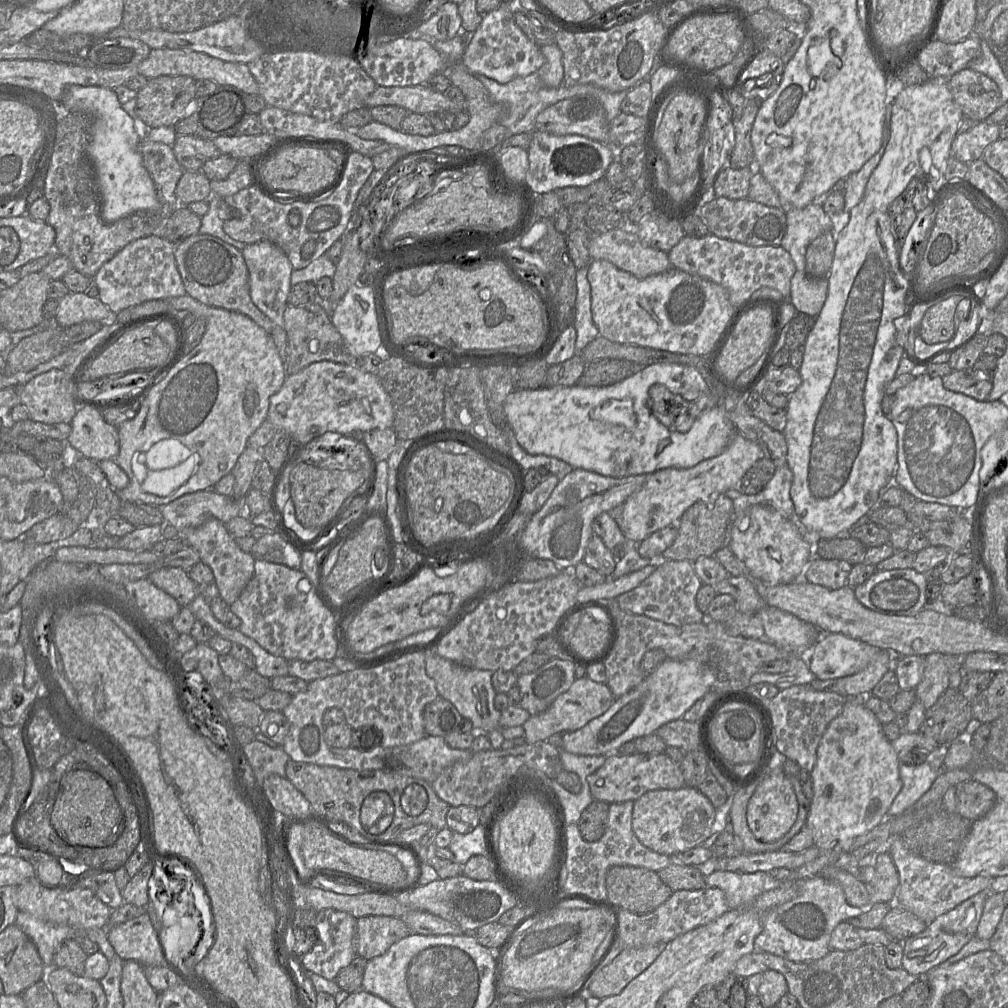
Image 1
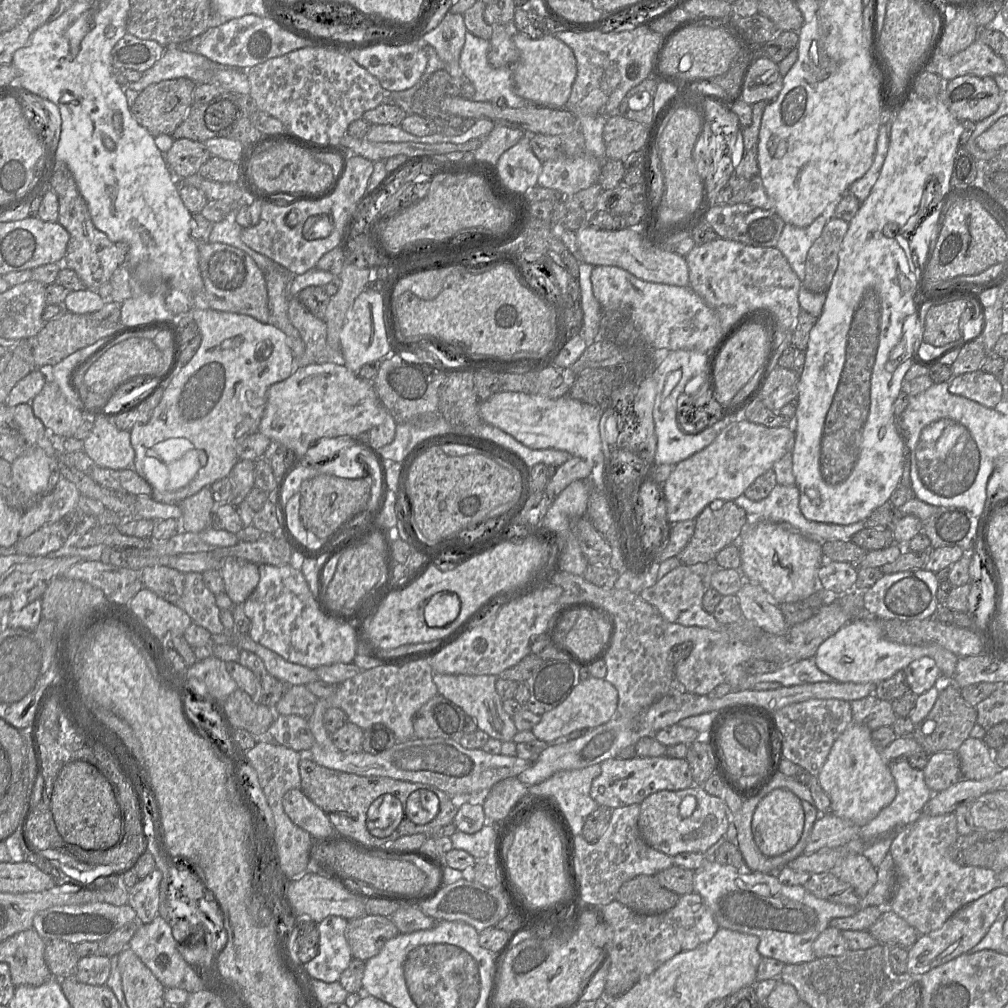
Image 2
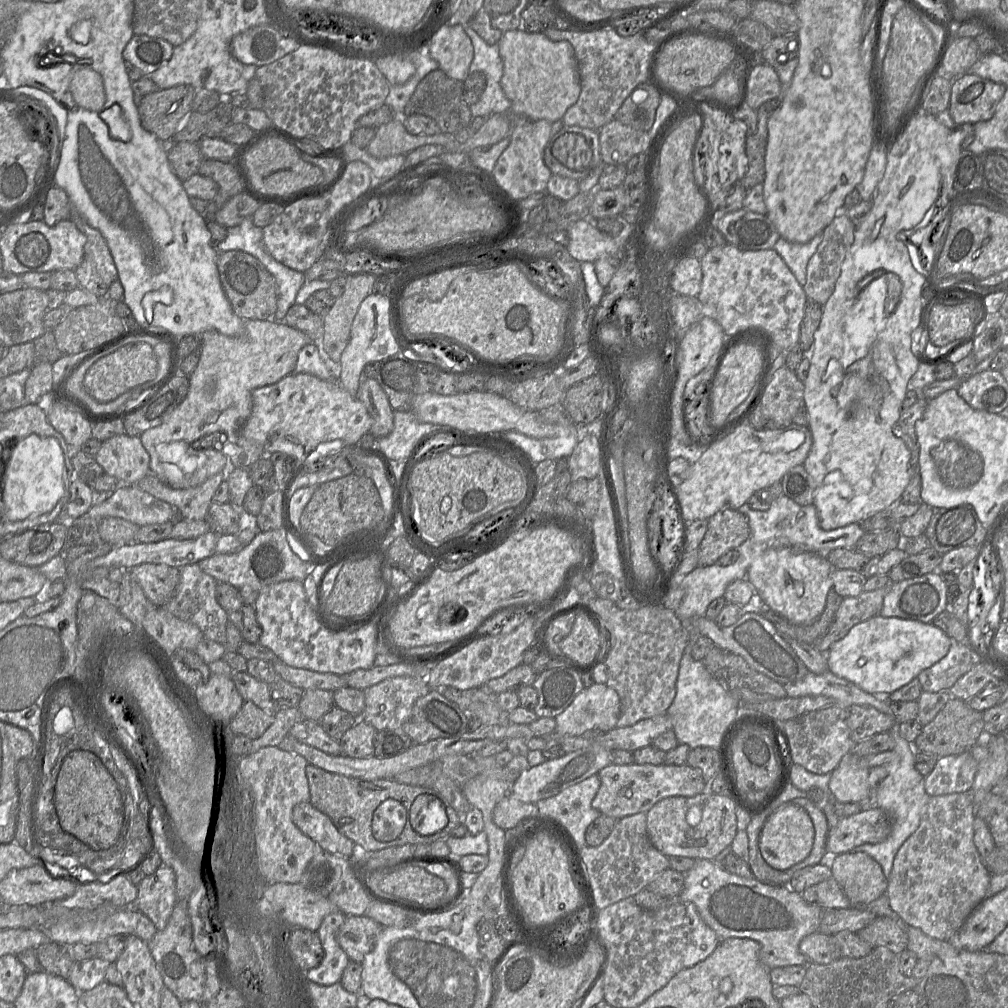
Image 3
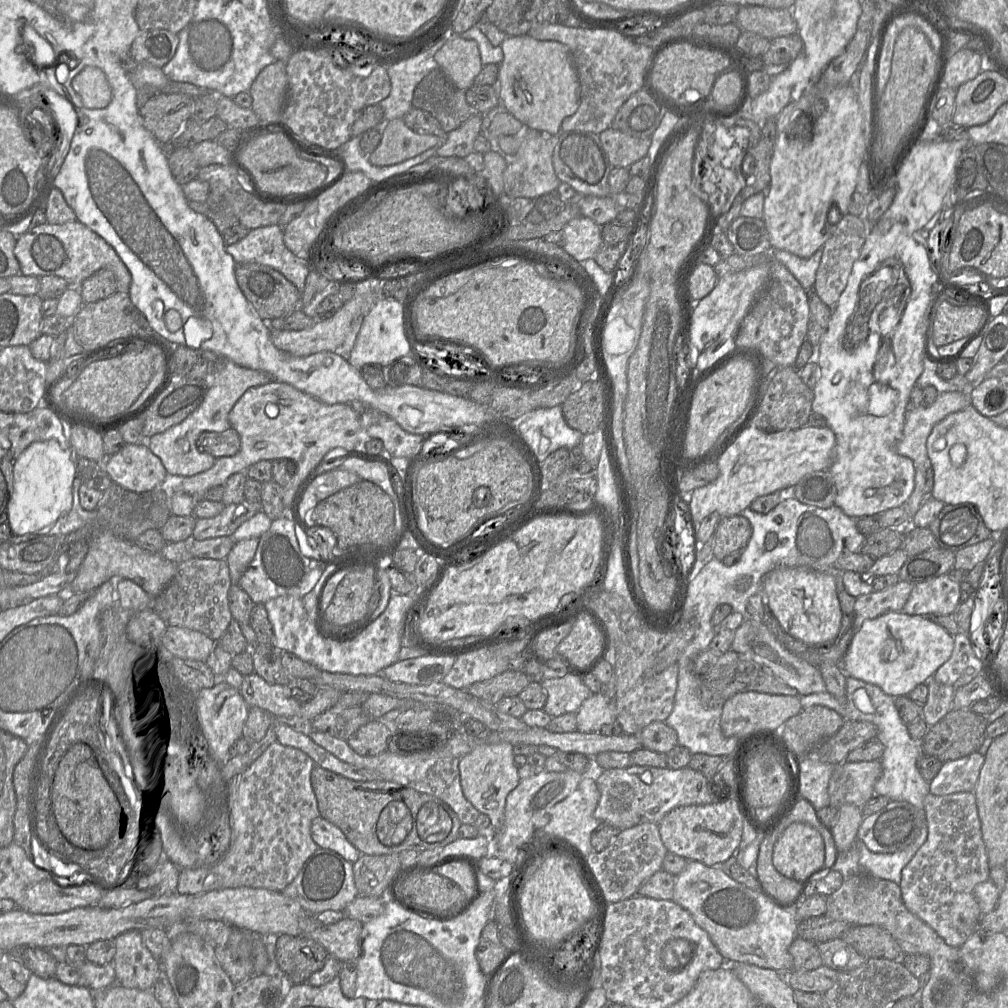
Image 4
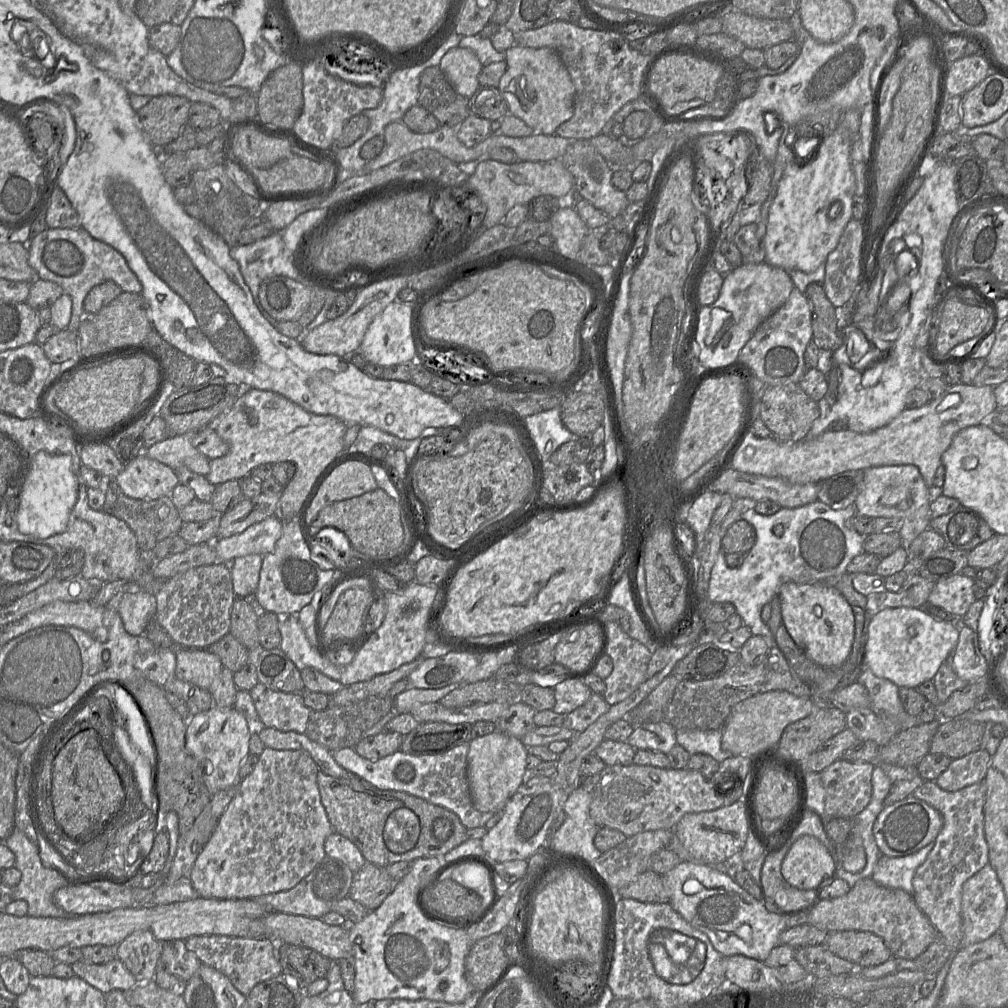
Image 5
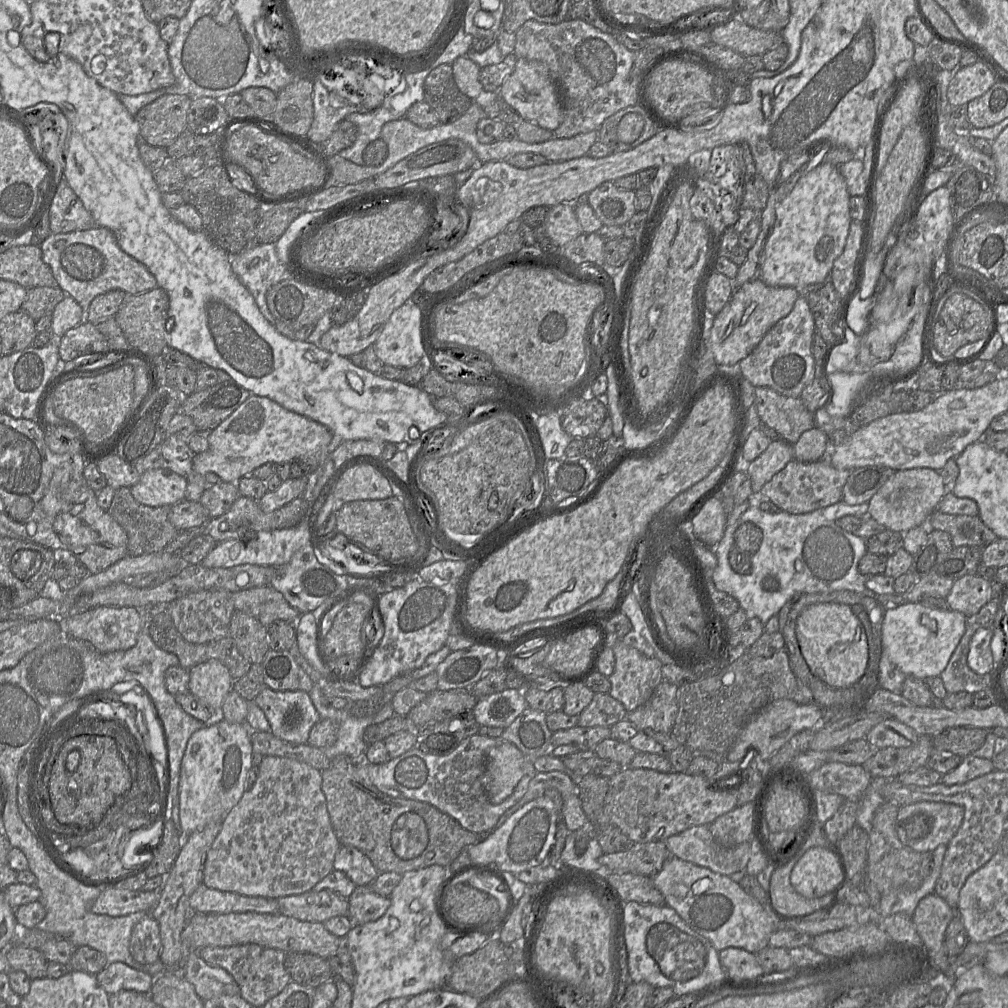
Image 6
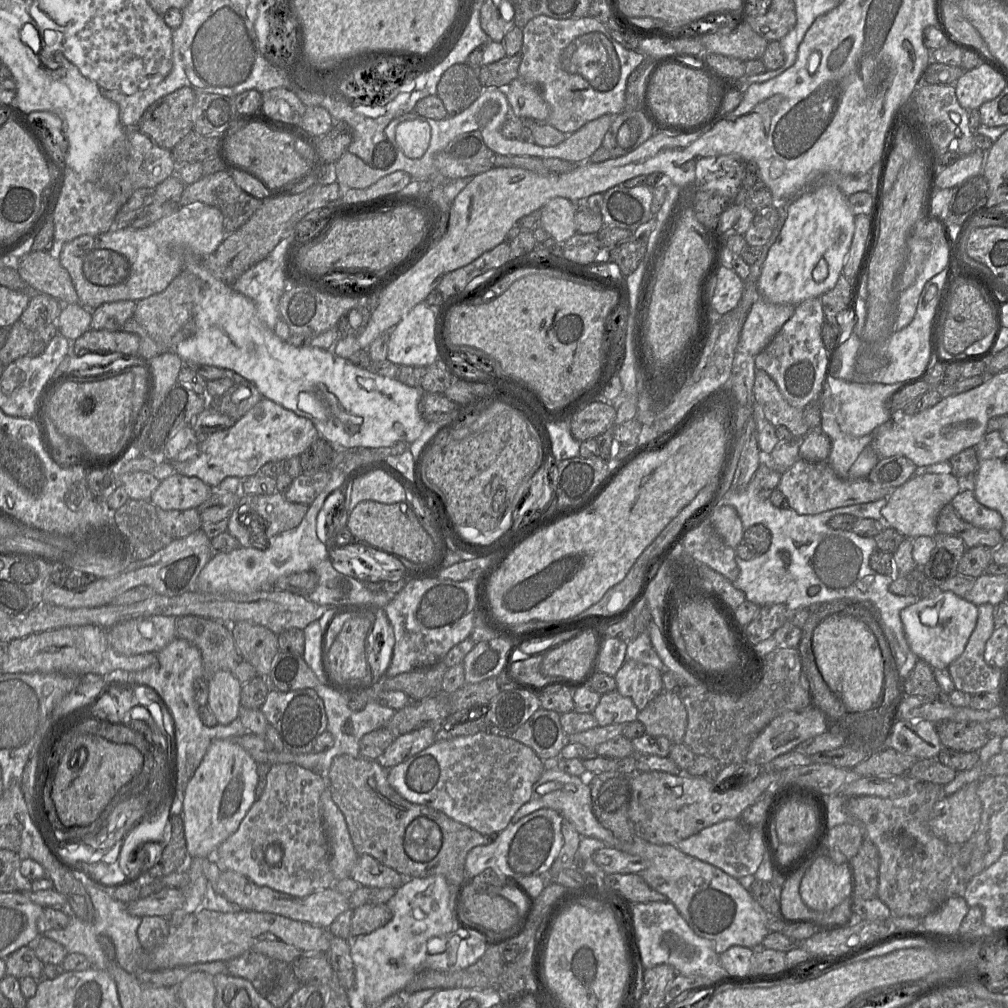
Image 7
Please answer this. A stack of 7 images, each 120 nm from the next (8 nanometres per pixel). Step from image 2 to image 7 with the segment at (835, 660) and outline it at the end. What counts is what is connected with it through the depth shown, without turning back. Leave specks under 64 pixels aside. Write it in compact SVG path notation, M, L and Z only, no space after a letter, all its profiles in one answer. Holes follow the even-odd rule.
M941 591L933 597L921 599L900 612L905 637L911 651L933 669L948 668L963 653L975 629L977 617L978 606L950 591Z

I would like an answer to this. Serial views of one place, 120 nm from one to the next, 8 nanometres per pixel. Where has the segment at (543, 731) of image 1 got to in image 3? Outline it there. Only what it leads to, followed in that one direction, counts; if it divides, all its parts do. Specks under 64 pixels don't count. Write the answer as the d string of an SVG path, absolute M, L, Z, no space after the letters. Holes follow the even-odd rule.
M594 683L577 694L571 704L555 717L554 734L579 736L586 732L608 732L620 716L617 692L606 684Z

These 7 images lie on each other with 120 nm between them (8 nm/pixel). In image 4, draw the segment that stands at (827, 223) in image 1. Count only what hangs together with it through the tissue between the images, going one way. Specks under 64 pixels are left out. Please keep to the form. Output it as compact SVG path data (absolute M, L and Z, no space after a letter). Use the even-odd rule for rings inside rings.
M773 249L771 256L782 263L799 281L805 290L814 288L816 272L820 265L823 249L818 249L809 258L800 258L788 251Z

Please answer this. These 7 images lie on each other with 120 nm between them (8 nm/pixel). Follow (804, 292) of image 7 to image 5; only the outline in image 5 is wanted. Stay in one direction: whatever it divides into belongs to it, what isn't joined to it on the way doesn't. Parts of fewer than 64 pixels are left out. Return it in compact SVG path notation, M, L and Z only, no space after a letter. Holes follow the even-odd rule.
M842 127L817 147L807 163L787 165L769 209L764 236L765 261L785 271L814 272L826 262L853 218L855 189L851 136Z

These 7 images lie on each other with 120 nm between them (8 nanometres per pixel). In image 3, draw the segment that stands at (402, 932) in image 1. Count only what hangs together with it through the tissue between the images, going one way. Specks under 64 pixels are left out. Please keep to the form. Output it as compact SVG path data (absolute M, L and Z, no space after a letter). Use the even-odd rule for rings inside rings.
M345 915L337 942L350 960L361 963L374 947L383 926L366 915Z

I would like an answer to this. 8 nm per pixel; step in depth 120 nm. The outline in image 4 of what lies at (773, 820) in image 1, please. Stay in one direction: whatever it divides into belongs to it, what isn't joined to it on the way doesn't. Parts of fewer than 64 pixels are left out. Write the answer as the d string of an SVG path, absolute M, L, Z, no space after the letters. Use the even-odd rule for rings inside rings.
M793 822L775 842L772 862L782 875L807 883L809 877L824 867L825 847L822 836L811 825Z

